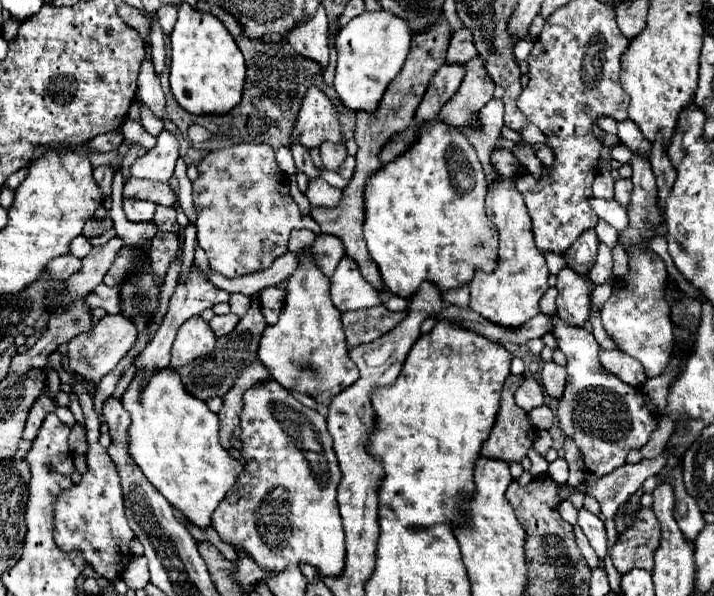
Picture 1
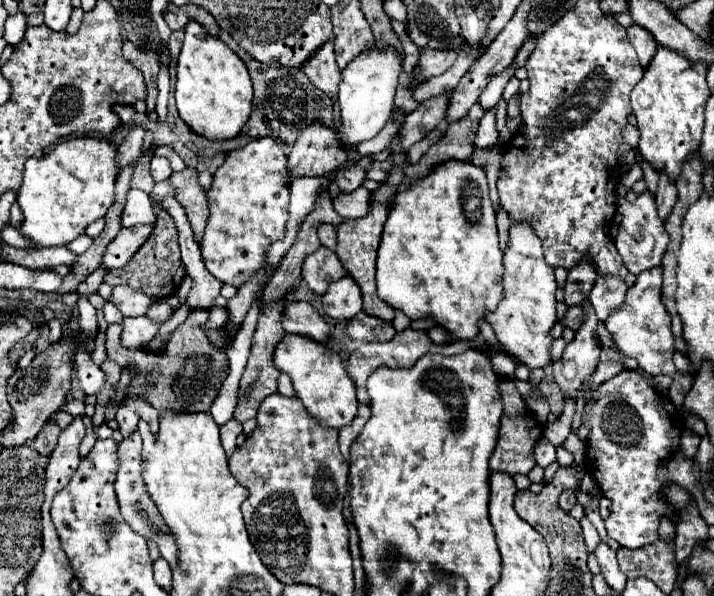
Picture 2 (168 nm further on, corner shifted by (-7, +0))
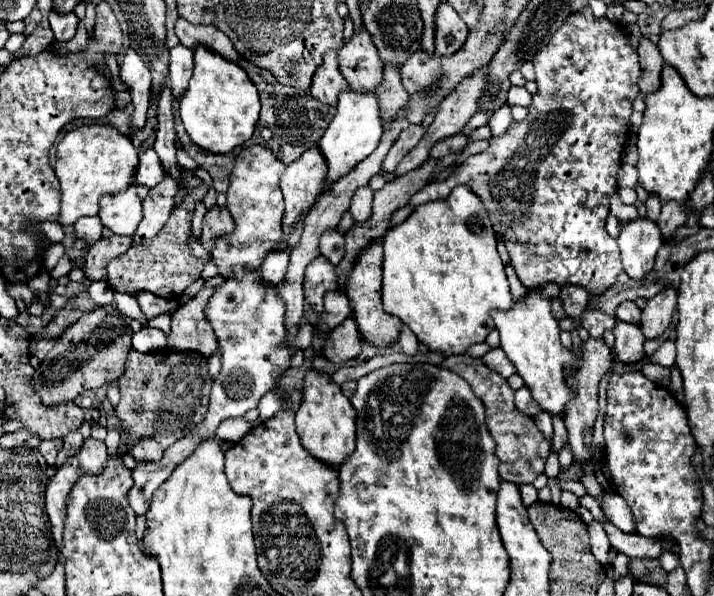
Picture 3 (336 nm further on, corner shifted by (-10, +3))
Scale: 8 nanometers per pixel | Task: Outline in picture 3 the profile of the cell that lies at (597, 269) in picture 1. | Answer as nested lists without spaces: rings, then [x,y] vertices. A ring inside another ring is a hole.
[[[624,301],[624,303],[620,303],[618,309],[616,309],[616,319],[638,325],[638,323],[640,323],[640,313],[642,313],[642,311],[638,309],[638,305],[636,305],[634,301]]]

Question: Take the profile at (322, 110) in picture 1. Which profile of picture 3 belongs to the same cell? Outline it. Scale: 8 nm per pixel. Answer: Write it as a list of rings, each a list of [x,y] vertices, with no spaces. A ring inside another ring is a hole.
[[[312,145],[308,151],[300,155],[300,159],[288,163],[286,173],[282,175],[282,181],[280,181],[280,189],[284,193],[284,203],[286,203],[284,219],[282,219],[284,235],[276,247],[286,245],[290,225],[320,195],[326,171],[328,171],[328,163],[318,145]]]

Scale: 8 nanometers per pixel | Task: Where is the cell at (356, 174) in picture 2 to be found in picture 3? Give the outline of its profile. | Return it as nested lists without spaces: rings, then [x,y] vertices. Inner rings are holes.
[[[366,185],[366,187],[358,187],[352,201],[350,201],[350,213],[354,217],[354,221],[364,221],[372,215],[372,187]]]

